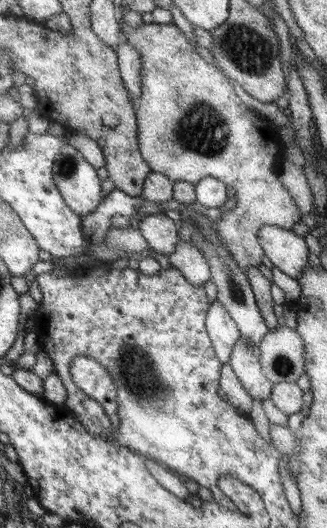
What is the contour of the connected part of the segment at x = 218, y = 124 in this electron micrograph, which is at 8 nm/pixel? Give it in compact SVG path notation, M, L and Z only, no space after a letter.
M141 22L136 28L132 28L127 24L122 24L120 28L121 33L125 36L125 41L139 54L141 62L141 89L140 89L140 99L138 100L138 105L134 107L135 114L135 125L136 125L136 136L138 143L138 152L140 156L144 159L144 162L150 167L151 172L157 172L161 175L170 179L171 182L175 181L187 181L193 185L197 184L202 177L212 177L218 179L225 186L233 187L235 190L235 199L237 202L235 206L230 211L223 210L221 217L214 221L215 232L217 232L217 238L219 238L219 243L227 252L229 256L235 262L235 266L245 272L249 267L255 267L261 265L261 257L264 256L261 246L259 246L257 233L259 227L273 226L279 227L283 230L291 230L292 226L300 222L300 213L293 198L289 196L287 189L283 188L281 184L279 175L279 164L281 159L281 154L283 152L283 143L280 139L280 135L267 120L263 120L257 117L252 111L249 111L245 107L244 103L238 98L236 93L233 91L232 85L228 82L227 78L219 70L215 69L213 66L209 66L196 52L191 48L183 32L179 30L173 23L171 24L156 24L156 23L144 23Z

